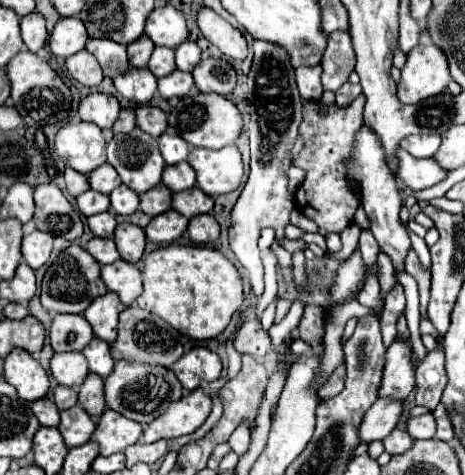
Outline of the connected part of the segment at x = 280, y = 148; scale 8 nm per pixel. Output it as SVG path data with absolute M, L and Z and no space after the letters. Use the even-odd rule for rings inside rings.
M255 40L253 64L247 80L247 100L251 104L251 122L247 126L251 142L251 172L249 180L231 212L229 244L243 268L249 272L255 296L263 294L263 264L259 258L257 236L259 230L271 226L275 230L289 224L289 214L295 210L293 196L287 192L287 170L291 166L291 148L301 124L301 96L297 92L293 66L283 46Z

